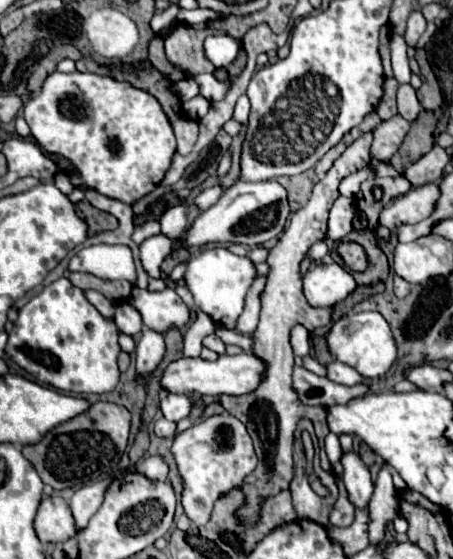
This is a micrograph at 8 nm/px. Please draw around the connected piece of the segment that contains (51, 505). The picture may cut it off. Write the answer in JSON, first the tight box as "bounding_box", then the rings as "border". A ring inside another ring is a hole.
{"bounding_box":[34,495,76,543],"border":[[[56,495],[44,497],[34,519],[34,529],[42,543],[64,543],[74,537],[76,529],[68,503]]]}

